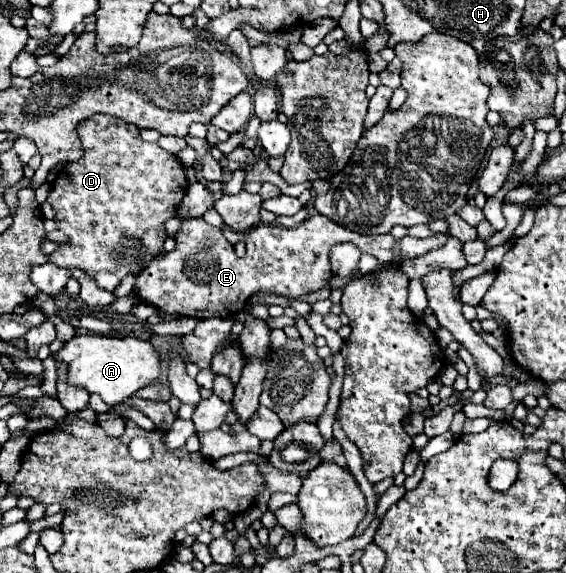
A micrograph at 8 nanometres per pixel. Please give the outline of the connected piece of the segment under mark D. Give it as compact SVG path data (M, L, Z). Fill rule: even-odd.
M92 116L78 126L80 140L84 144L84 156L76 162L66 164L52 184L48 202L56 210L58 230L68 234L70 244L60 244L56 252L50 254L50 262L64 268L82 268L92 276L100 288L114 290L124 276L138 274L144 270L152 258L162 250L166 240L164 222L176 216L182 202L188 180L184 166L172 152L166 152L158 144L148 144L138 138L138 128L122 122L114 116Z

